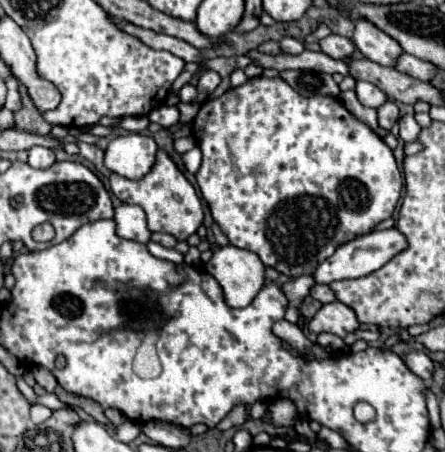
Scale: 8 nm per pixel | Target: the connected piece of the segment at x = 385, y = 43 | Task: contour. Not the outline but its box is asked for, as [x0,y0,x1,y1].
[352,19,404,67]

